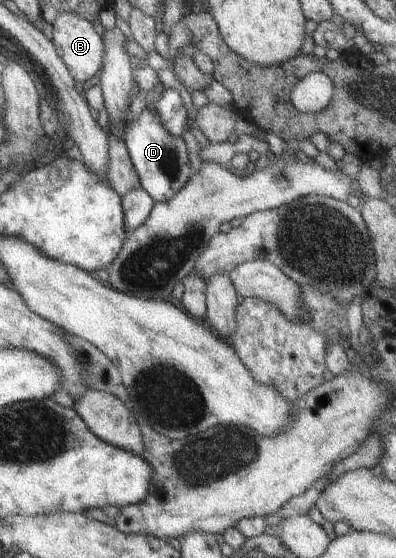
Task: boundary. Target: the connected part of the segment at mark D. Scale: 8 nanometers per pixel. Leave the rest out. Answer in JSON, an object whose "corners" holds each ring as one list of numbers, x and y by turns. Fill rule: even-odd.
{"corners":[[147,103,139,114,131,112,125,119,125,129,121,133,124,144,129,151,129,157,133,161,133,167,139,177,139,183,157,203,163,203,171,199,175,193,179,193,189,177,193,177,189,162,189,154,186,151,185,140,181,136,173,137,165,125,161,123,155,104]]}

